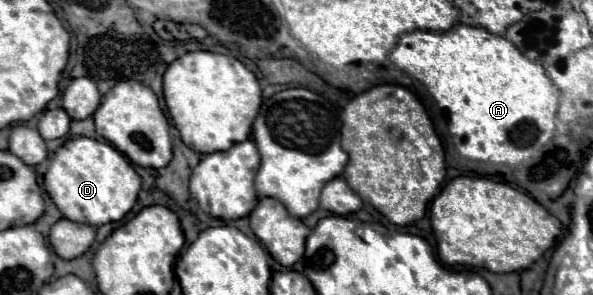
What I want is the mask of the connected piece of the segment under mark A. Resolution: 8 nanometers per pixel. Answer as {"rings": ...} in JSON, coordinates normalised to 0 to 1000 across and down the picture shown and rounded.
{"rings":[[[769,85],[749,112],[695,105],[678,112],[658,200],[668,227],[718,288],[735,349],[755,383],[755,444],[776,525],[820,553],[874,559],[917,498],[938,444],[944,302],[927,275],[911,214],[880,186],[867,146],[799,85]]]}

